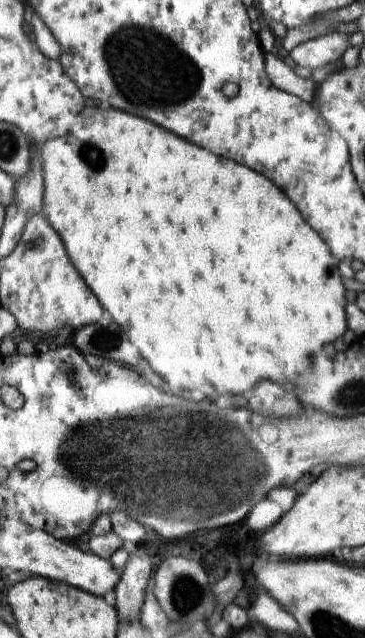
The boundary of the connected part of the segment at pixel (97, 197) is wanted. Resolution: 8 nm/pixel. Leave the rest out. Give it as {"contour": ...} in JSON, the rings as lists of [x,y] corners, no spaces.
{"contour":[[[96,105],[84,106],[76,115],[72,131],[68,131],[66,135],[52,136],[41,145],[40,150],[44,180],[40,213],[64,241],[66,253],[75,270],[88,283],[92,293],[98,297],[100,305],[112,315],[114,323],[118,323],[124,329],[130,343],[150,363],[154,373],[166,379],[173,395],[185,399],[191,398],[189,394],[193,391],[202,391],[208,397],[214,393],[236,395],[250,391],[260,379],[270,379],[274,383],[286,381],[288,385],[294,385],[298,361],[306,361],[310,357],[320,355],[324,343],[336,339],[347,330],[344,285],[336,267],[338,261],[334,261],[326,243],[302,219],[302,215],[288,201],[288,197],[284,197],[282,191],[276,185],[272,185],[272,181],[258,175],[256,171],[252,173],[248,171],[248,167],[218,157],[212,151],[204,151],[202,147],[196,147],[142,117],[128,115],[112,107],[98,109]]]}

